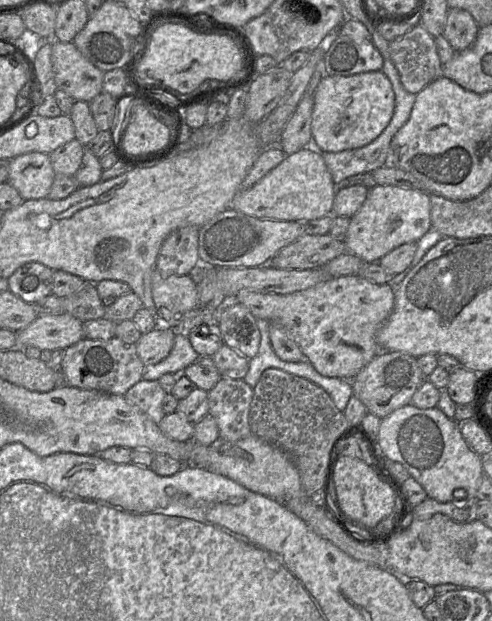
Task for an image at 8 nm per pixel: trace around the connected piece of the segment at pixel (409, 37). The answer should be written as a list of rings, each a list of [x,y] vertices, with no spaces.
[[[422,23],[390,42],[389,49],[390,60],[399,73],[403,87],[409,93],[417,95],[442,76],[442,64],[435,39]]]

